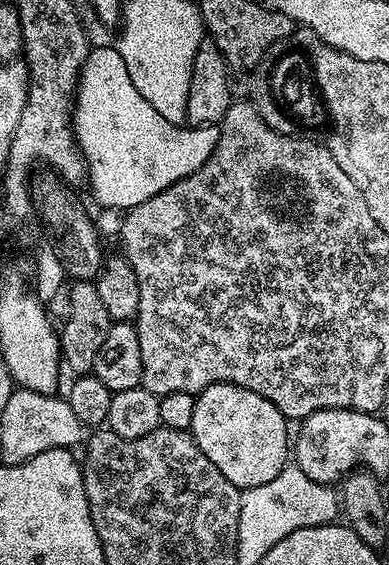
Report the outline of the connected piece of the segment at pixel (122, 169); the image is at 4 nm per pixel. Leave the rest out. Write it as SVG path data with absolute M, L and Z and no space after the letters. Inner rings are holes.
M110 44L110 46L95 45L91 49L90 55L86 57L86 62L82 66L82 74L78 77L78 92L74 95L72 121L74 123L74 139L78 141L78 147L82 150L82 155L86 157L88 183L90 182L90 190L94 193L95 200L99 202L97 205L102 208L110 207L121 212L144 204L144 200L164 192L164 188L184 180L184 176L192 176L192 172L196 172L202 167L208 160L208 156L212 156L212 152L218 143L218 126L182 125L172 120L164 120L164 116L160 116L160 112L156 112L156 108L152 108L152 104L148 104L148 100L144 100L144 96L140 96L140 92L136 92L136 84L132 84L132 76L128 76L128 67L124 64L124 56L118 51L117 45L114 44Z

